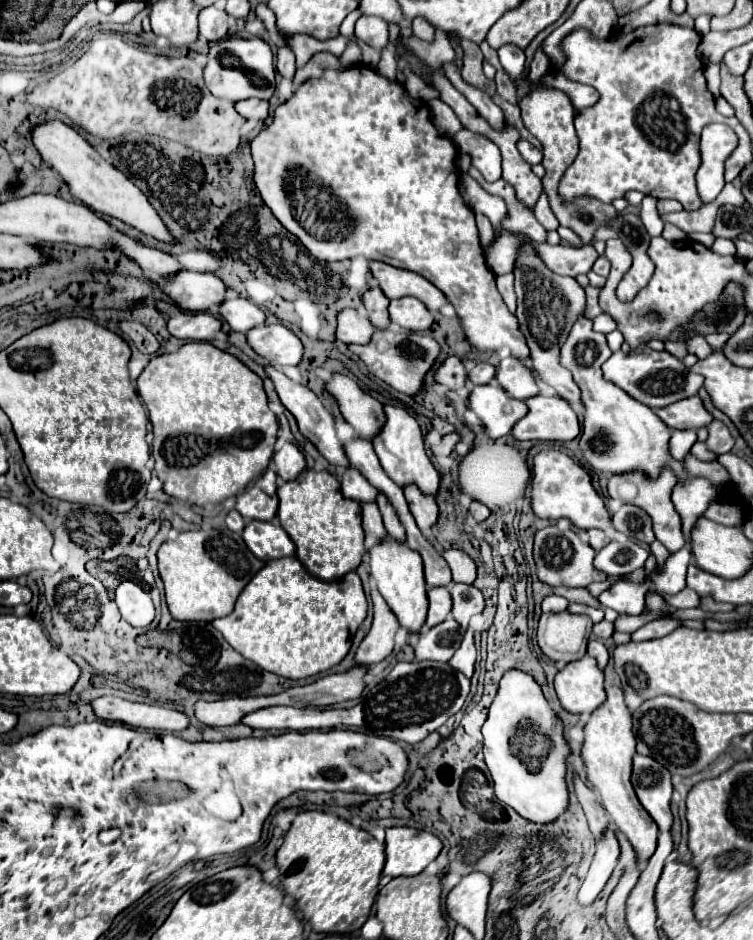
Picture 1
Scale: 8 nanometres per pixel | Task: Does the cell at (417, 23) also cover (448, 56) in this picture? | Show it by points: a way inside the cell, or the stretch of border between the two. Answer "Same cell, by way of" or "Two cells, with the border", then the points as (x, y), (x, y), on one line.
Two cells, with the border (413, 34), (414, 36), (416, 36), (416, 38), (419, 38), (424, 42), (430, 43), (434, 41), (436, 29)

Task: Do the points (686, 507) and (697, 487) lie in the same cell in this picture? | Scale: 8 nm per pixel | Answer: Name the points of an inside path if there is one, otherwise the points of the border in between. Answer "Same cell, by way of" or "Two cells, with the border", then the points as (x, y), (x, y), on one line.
Same cell, by way of (693, 498)

